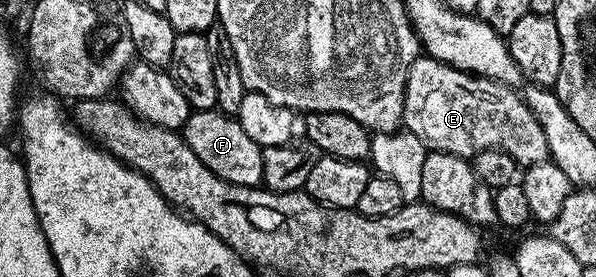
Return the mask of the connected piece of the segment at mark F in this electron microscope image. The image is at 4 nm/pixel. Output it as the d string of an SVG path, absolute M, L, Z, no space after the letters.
M217 108L197 109L186 119L182 135L190 151L194 151L194 155L198 155L198 159L202 159L202 163L206 163L206 167L214 171L214 175L235 185L256 187L263 182L263 148L254 143L254 139L250 139L246 131L242 131L242 123L237 121L235 116L222 113Z

